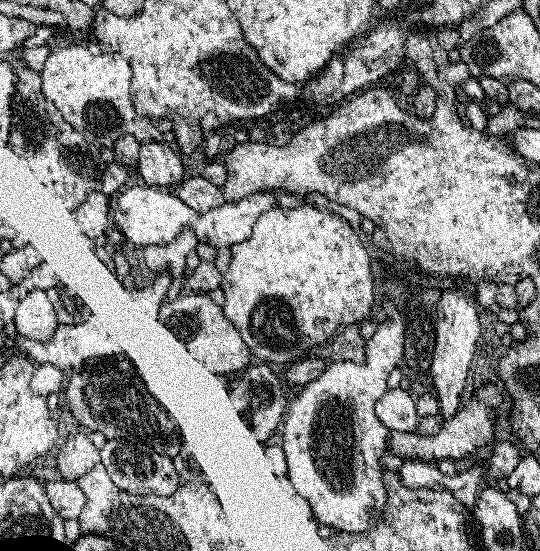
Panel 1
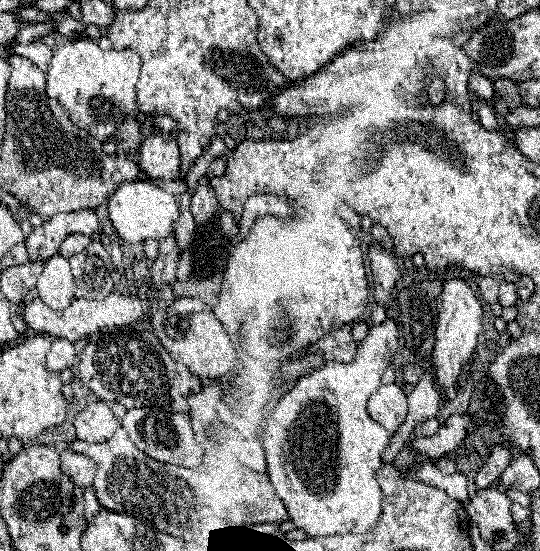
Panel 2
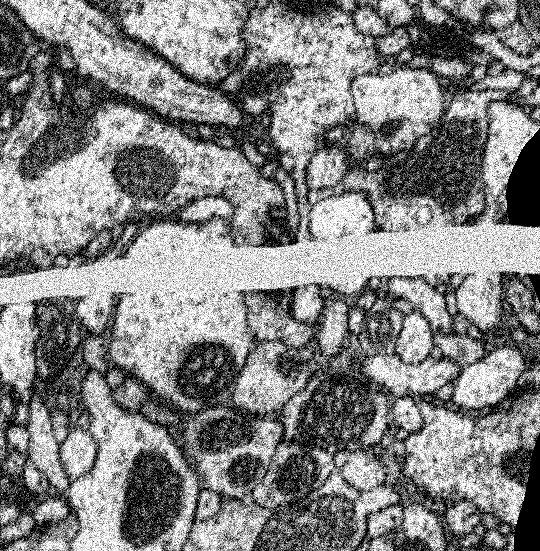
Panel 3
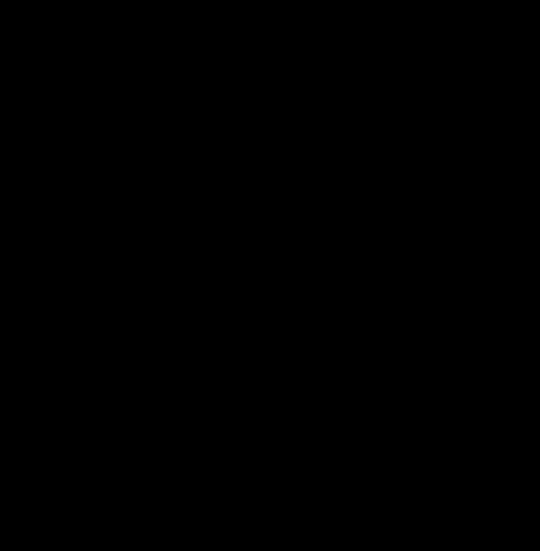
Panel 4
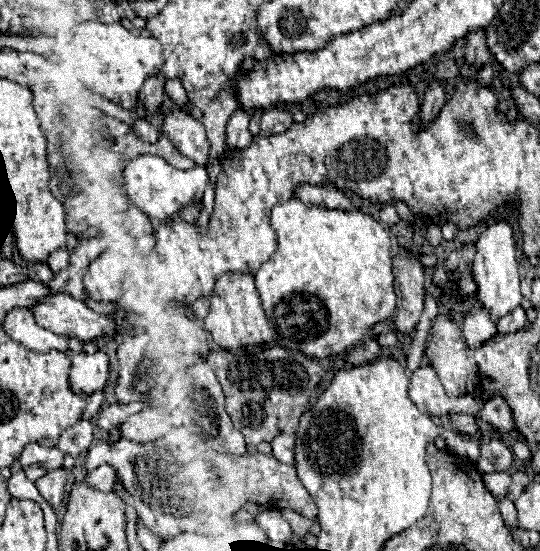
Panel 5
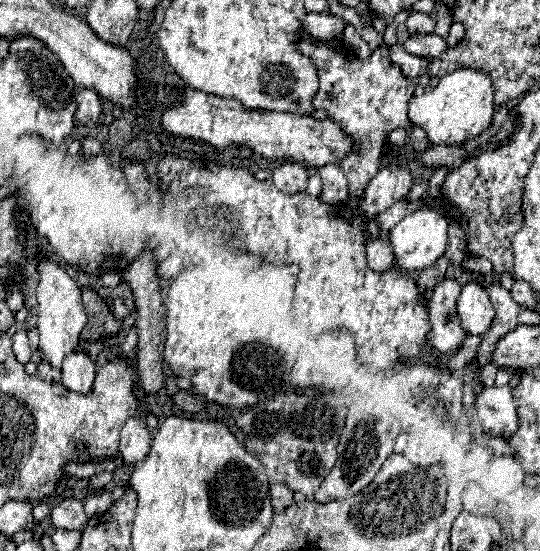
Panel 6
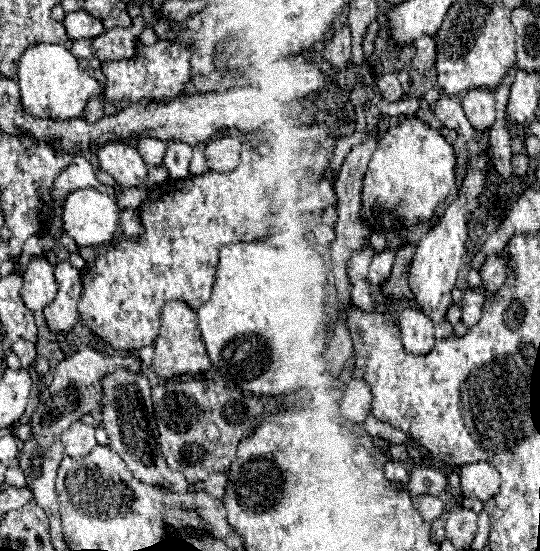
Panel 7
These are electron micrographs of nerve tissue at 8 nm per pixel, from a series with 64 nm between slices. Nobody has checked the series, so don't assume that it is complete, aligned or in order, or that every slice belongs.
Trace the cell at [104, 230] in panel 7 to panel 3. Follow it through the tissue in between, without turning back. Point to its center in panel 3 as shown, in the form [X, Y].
[341, 223]

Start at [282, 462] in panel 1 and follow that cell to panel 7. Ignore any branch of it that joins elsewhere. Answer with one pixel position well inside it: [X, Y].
[216, 485]

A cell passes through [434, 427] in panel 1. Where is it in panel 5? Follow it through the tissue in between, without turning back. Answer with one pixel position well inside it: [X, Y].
[464, 425]

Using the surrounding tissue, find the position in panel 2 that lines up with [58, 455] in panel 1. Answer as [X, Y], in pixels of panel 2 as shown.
[77, 421]

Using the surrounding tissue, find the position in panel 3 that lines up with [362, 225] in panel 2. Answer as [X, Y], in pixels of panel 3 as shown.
[119, 236]

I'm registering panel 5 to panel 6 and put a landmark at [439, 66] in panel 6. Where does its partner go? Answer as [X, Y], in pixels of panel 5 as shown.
[126, 12]

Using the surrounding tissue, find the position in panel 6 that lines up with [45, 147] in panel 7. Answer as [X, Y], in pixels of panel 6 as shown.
[468, 168]

